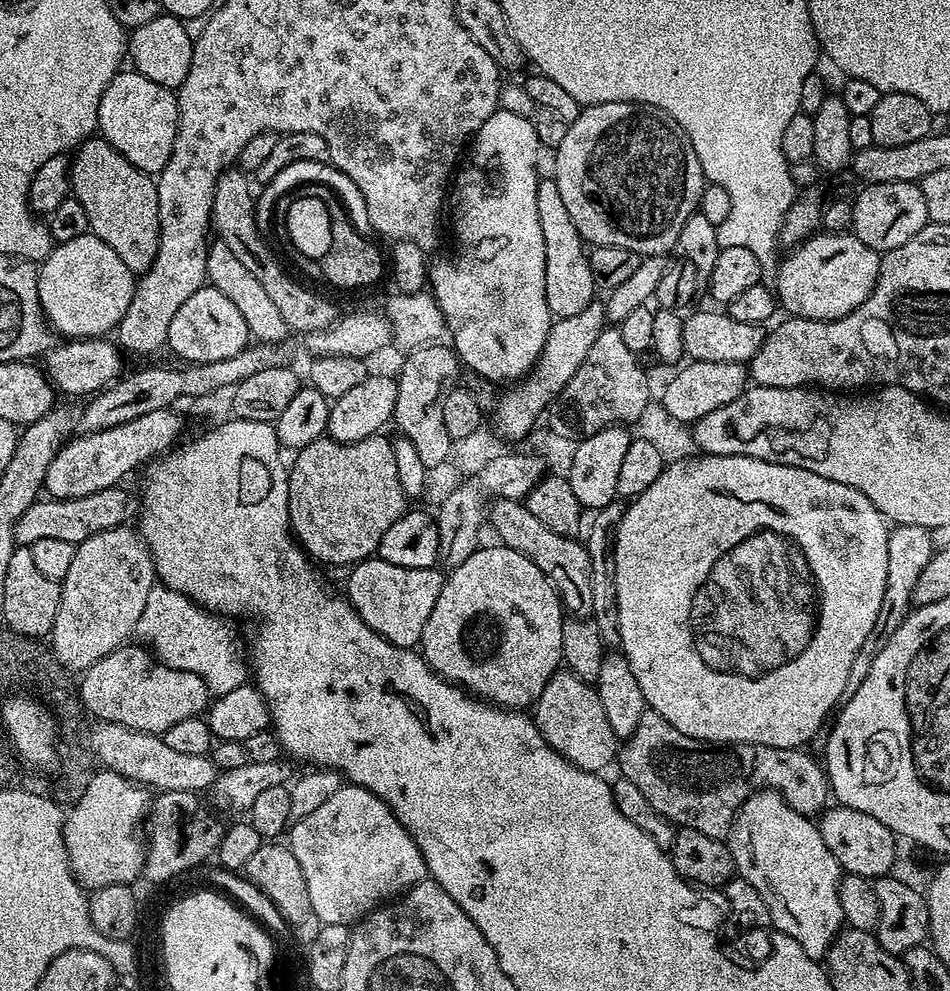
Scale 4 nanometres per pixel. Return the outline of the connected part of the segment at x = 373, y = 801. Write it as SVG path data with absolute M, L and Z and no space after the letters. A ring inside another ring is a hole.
M345 783L332 797L326 798L318 810L295 821L287 833L286 843L302 866L302 875L310 890L312 914L320 919L321 924L355 925L369 912L376 911L385 902L422 883L428 876L422 850L418 850L414 838L402 826L402 822L398 822L392 807L357 784Z

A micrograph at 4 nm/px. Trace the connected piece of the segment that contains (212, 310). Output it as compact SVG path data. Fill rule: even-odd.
M205 286L190 294L190 298L178 306L178 314L174 314L170 322L167 347L172 348L173 354L180 359L177 361L205 364L222 362L222 358L234 358L234 354L248 347L249 343L250 335L241 311L222 291Z

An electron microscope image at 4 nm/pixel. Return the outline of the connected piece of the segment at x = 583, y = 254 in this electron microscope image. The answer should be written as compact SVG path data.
M555 179L540 180L538 186L538 222L542 222L542 238L546 242L546 302L550 306L553 317L566 317L581 314L582 310L590 306L598 289L594 278L590 274L586 242L578 234L574 222L570 222L570 214L566 210L566 202L558 190Z

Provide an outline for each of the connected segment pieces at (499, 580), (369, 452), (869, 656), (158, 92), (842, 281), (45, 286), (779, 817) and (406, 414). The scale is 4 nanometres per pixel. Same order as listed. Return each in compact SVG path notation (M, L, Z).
M495 546L496 548L477 547L466 562L447 573L442 594L426 618L426 630L422 630L418 648L424 661L444 680L459 684L465 692L497 708L509 710L528 710L546 690L546 682L561 667L562 626L566 613L560 602L560 595L554 586L518 550Z
M384 434L349 444L340 444L331 438L315 440L310 442L310 446L299 449L297 461L288 470L288 522L291 531L307 555L321 565L355 566L369 559L379 549L382 534L386 534L386 530L390 530L405 511L406 501L398 482L392 440Z
M898 524L889 531L886 550L886 594L882 594L882 610L878 610L878 622L874 622L874 630L870 630L866 642L862 642L858 655L854 657L854 663L850 665L850 678L846 682L845 697L852 696L854 690L858 690L862 682L866 682L866 674L870 674L874 658L878 658L882 646L890 642L894 630L898 630L898 626L913 607L914 582L918 582L918 574L922 574L926 562L930 562L933 551L933 533L927 528Z
M121 70L109 82L102 94L102 102L98 106L98 132L114 150L122 154L122 158L138 166L138 170L149 174L159 174L166 166L166 162L170 162L170 150L174 150L179 117L178 96L173 89L158 86L158 82L150 82L150 78L146 78L135 70Z
M821 231L809 236L804 243L795 245L789 252L792 253L789 254L788 260L781 259L774 273L774 291L779 307L783 311L785 308L788 311L785 313L792 318L830 321L855 312L874 290L880 273L881 253L866 246L854 234Z
M91 234L73 238L65 244L56 244L38 268L38 298L44 317L64 338L104 338L109 335L111 328L112 331L119 329L135 289L134 273L126 266L126 262L122 262L122 258L118 258L118 254L114 254L106 242Z
M761 790L755 792L736 812L732 828L728 831L726 843L736 863L739 879L750 882L758 894L762 894L762 902L770 910L771 927L777 932L794 938L817 962L827 957L836 936L845 927L840 901L840 863L830 854L826 842L822 842L822 834L815 819L798 814L794 806L784 801L779 792Z
M437 342L423 345L403 357L404 365L400 368L400 376L396 380L396 410L394 413L394 424L397 424L399 435L405 436L418 450L422 462L427 468L438 467L445 463L453 455L454 442L450 434L446 434L446 422L442 422L442 402L444 393L457 387L456 375L462 372L462 365L453 349L447 343Z

